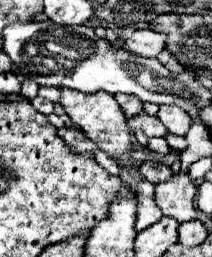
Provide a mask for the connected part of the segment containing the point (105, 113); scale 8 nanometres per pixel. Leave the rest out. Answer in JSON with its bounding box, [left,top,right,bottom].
[60,89,134,167]

